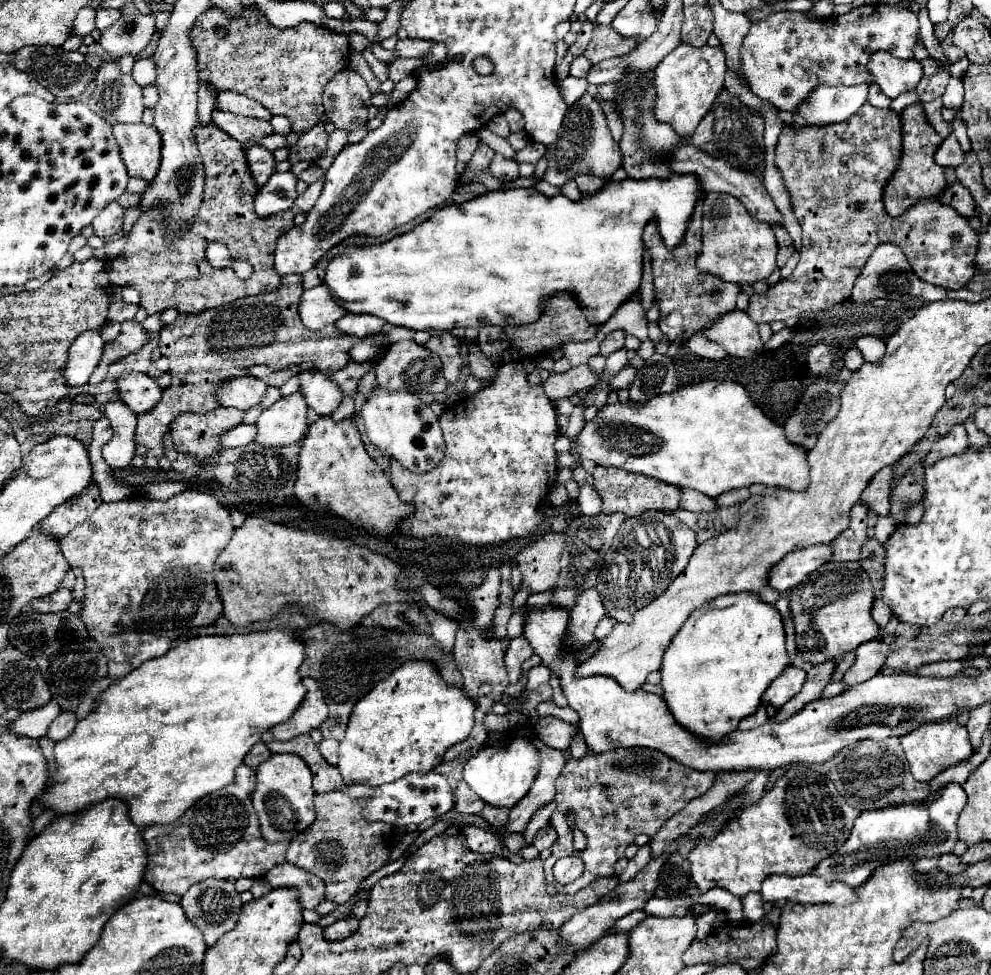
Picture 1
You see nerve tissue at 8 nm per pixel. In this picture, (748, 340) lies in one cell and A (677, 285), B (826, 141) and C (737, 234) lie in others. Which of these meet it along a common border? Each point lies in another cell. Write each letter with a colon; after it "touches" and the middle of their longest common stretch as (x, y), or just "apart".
A: touches (717, 319)
B: touches (751, 319)
C: apart

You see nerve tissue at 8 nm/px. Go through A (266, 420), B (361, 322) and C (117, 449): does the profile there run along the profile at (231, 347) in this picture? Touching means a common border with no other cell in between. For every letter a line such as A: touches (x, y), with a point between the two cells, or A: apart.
A: apart
B: touches (345, 333)
C: touches (135, 431)

